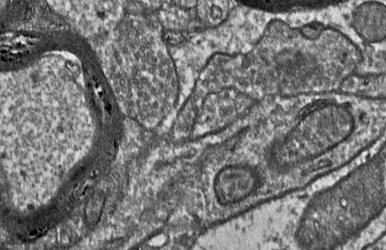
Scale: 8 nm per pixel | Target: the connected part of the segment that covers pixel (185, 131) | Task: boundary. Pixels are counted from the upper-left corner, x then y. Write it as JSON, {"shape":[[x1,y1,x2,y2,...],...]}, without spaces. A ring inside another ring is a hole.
{"shape":[[273,21,268,25,263,36,250,53,233,56,216,53,209,59,196,81,192,94,179,112,167,138,175,143,182,143,190,139,195,120,201,111,205,98,210,93,225,88,234,88,257,102,275,95,295,96,299,94,339,91,342,81,349,75,354,74,360,60,361,54,356,46,343,34,334,29,324,28,316,39,309,39,300,30,293,29,281,21],[282,52,295,53,297,56,296,62,291,66,279,65,276,62,276,56]]}

